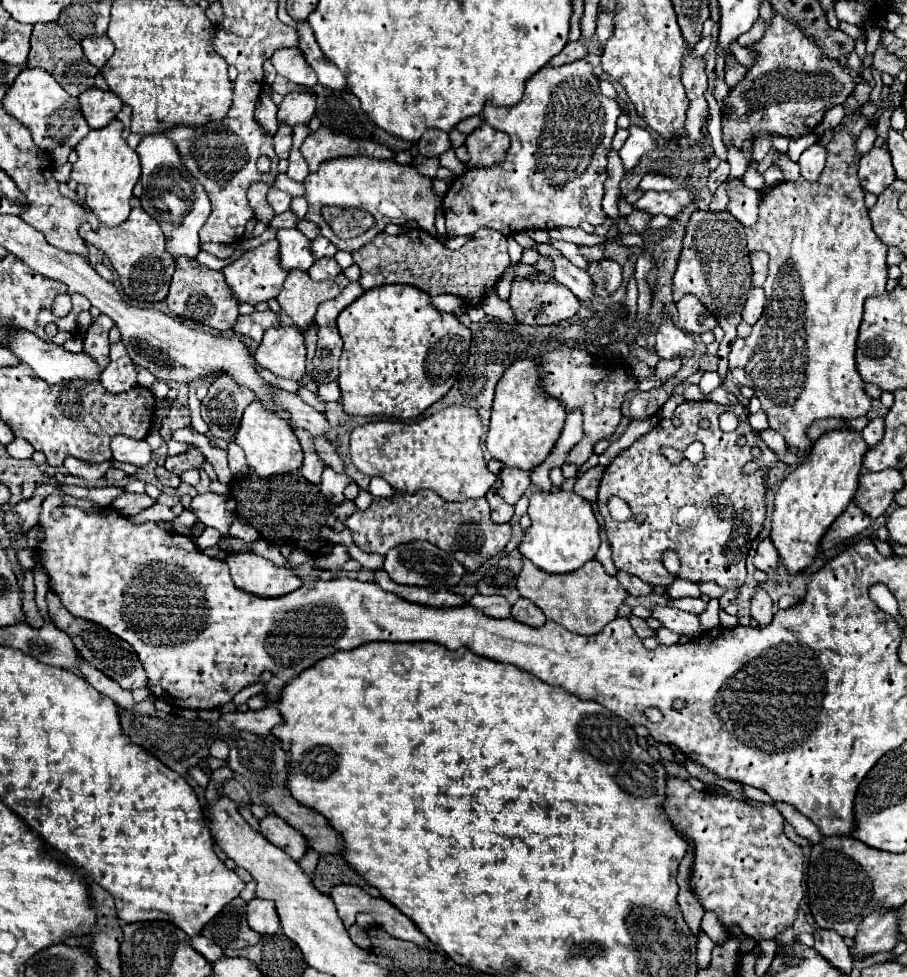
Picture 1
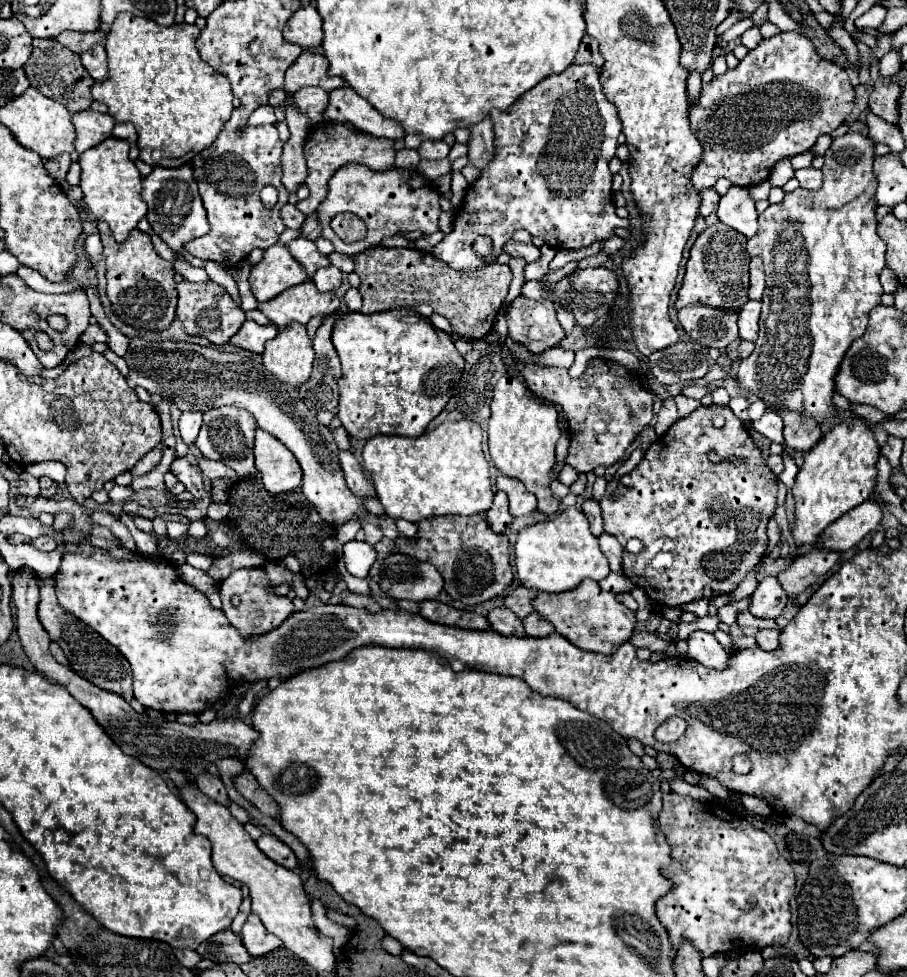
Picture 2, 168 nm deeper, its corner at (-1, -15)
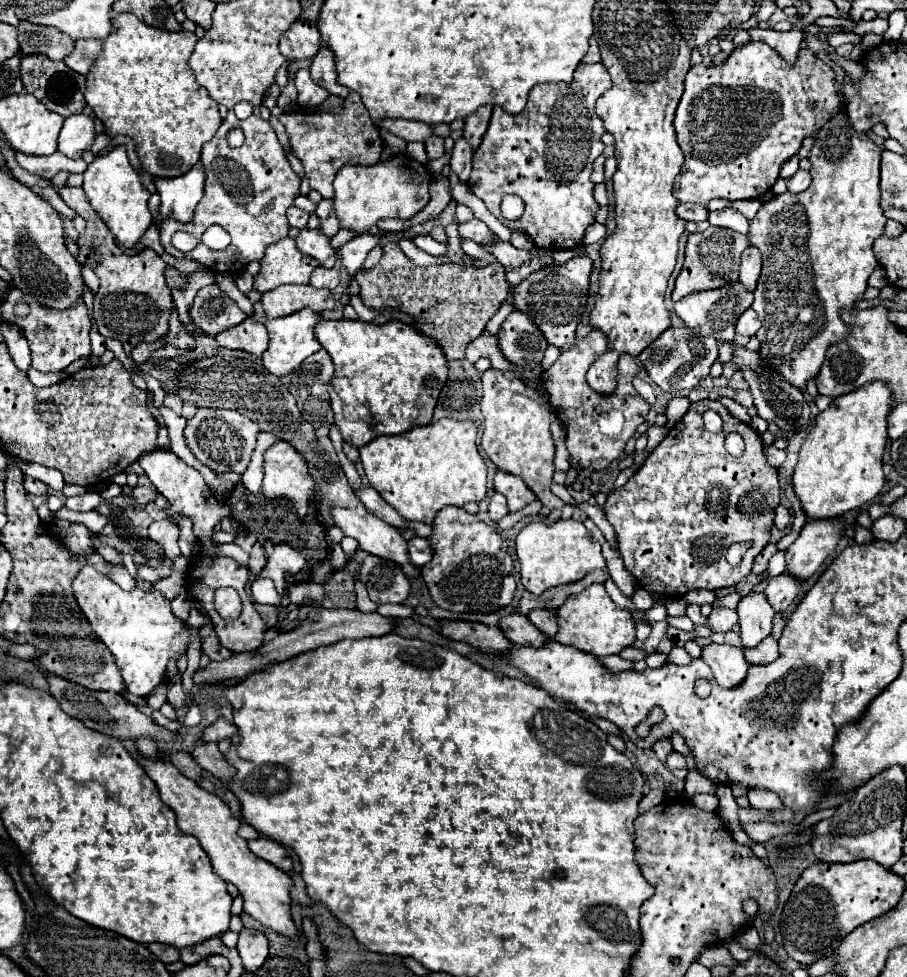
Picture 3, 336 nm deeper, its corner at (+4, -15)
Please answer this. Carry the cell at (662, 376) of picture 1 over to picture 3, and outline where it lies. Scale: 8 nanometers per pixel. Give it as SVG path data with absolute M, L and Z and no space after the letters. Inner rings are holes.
M667 328L653 344L649 344L641 354L639 354L641 364L649 372L651 380L665 392L675 392L675 390L693 390L707 374L711 364L717 360L717 340L705 338L705 336L695 336L689 328Z

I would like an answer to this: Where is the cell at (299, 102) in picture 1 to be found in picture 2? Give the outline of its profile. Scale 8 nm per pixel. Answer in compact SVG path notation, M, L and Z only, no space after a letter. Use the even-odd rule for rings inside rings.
M300 88L294 94L296 106L310 118L310 126L322 120L322 112L328 106L328 92L322 88Z

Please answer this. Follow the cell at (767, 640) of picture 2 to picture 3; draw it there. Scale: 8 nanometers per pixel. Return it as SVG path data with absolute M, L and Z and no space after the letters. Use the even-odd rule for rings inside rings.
M767 636L755 648L743 648L743 650L745 650L745 660L749 664L769 664L777 658L777 640L773 636Z

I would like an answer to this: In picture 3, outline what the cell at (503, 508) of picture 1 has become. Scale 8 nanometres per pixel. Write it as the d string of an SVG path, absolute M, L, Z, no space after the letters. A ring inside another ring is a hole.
M495 492L493 498L491 498L491 504L489 504L489 516L491 516L491 520L497 522L497 520L501 520L507 512L509 512L509 510L507 510L505 498L503 498L499 492Z

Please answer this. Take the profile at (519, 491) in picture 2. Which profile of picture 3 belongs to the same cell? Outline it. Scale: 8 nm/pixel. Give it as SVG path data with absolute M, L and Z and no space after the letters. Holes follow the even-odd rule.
M501 470L495 474L495 490L507 498L509 512L519 512L535 500L535 494L527 488L527 484L519 476Z

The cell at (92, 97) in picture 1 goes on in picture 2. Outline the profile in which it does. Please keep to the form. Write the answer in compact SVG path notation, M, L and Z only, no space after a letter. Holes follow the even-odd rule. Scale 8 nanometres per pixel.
M84 110L72 116L72 124L76 128L76 152L84 152L94 148L102 140L106 140L114 128L114 118L110 114L100 114L94 110Z

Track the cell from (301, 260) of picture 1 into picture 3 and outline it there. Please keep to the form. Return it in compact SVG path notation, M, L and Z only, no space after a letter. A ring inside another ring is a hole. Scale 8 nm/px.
M301 230L301 234L295 238L295 242L297 242L299 252L319 260L321 266L331 268L335 264L335 260L337 260L337 254L331 248L329 238L319 234L317 230Z

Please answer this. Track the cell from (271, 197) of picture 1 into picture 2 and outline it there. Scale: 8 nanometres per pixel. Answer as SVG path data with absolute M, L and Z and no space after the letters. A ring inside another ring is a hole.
M286 204L286 206L282 208L282 220L284 220L284 224L286 224L288 228L302 228L306 216L304 216L294 204Z

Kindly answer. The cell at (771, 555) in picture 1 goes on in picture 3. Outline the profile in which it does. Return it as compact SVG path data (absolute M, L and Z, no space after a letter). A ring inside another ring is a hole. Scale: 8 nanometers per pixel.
M751 592L739 600L737 606L739 614L739 628L741 628L741 642L745 648L759 644L765 636L771 634L771 622L775 610L767 602L763 592Z

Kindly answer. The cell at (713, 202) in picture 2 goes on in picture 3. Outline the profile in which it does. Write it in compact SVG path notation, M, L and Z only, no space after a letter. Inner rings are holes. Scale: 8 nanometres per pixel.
M679 204L677 214L683 220L695 220L695 222L699 222L699 220L707 220L709 210L707 210L705 204Z

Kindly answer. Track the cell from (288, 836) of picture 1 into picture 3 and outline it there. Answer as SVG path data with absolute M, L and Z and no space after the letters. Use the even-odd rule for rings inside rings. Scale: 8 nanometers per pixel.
M261 836L261 838L255 838L255 840L249 840L249 850L255 856L267 860L269 864L281 868L283 872L289 872L291 870L291 856L285 852L283 846L279 846L277 842L273 842L269 838L263 838Z

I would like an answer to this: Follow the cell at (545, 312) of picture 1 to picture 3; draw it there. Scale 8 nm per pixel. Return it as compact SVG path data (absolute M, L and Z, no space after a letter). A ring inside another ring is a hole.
M513 310L499 330L499 348L503 356L517 366L533 366L541 364L543 352L547 348L547 340L543 332L537 328L531 316L521 310Z

